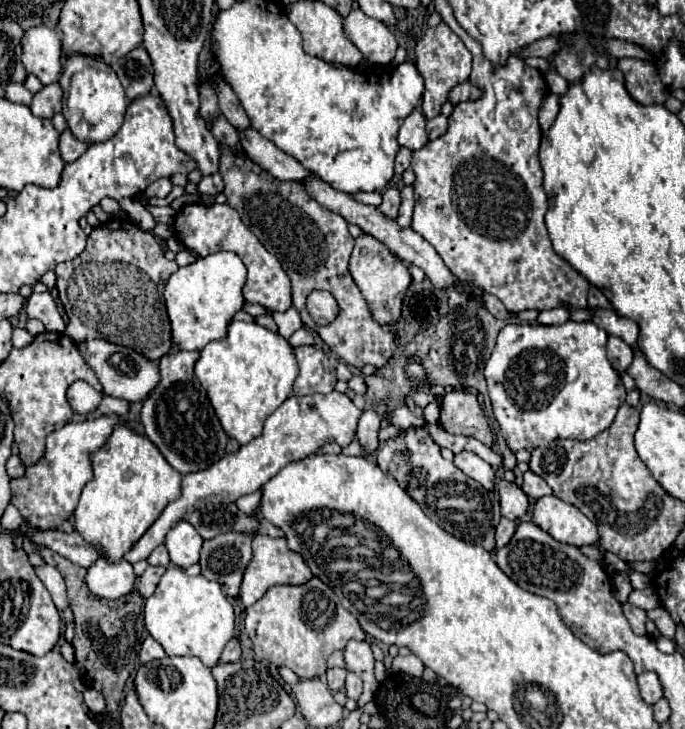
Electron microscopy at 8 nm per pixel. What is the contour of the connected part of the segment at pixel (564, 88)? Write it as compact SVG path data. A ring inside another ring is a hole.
M554 68L548 70L548 72L544 74L544 78L546 78L546 84L548 84L550 92L554 92L554 94L558 94L558 96L564 96L564 94L568 92L568 82L566 82Z

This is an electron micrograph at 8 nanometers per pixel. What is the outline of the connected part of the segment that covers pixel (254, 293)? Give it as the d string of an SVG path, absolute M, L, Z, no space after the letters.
M188 204L184 206L174 220L174 232L176 238L194 250L198 256L208 256L212 252L230 250L236 252L242 262L248 268L248 280L244 284L244 298L246 302L266 306L272 312L286 312L292 306L292 288L286 272L282 272L282 266L278 260L266 252L266 248L260 244L260 240L242 224L238 212L230 208L228 204Z

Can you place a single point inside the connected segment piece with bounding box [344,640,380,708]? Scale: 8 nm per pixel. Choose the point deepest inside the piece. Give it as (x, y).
(359, 659)

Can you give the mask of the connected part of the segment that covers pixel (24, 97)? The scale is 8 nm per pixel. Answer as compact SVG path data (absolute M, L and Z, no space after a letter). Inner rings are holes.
M8 82L8 86L6 86L6 98L8 98L8 100L14 100L14 102L18 102L18 104L30 104L32 94L30 94L22 84L18 84L18 82Z

